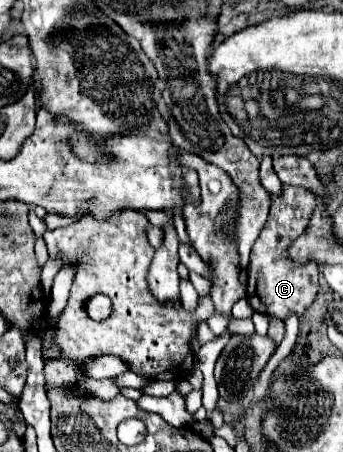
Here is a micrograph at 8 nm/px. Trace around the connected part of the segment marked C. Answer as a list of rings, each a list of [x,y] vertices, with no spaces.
[[[283,185],[283,195],[281,197],[273,195],[269,219],[261,229],[259,239],[253,245],[251,263],[249,263],[247,301],[255,311],[285,319],[289,313],[303,315],[303,311],[313,303],[319,291],[319,267],[315,263],[293,265],[293,261],[287,259],[287,247],[293,239],[297,239],[305,231],[315,205],[317,197],[303,187]]]

